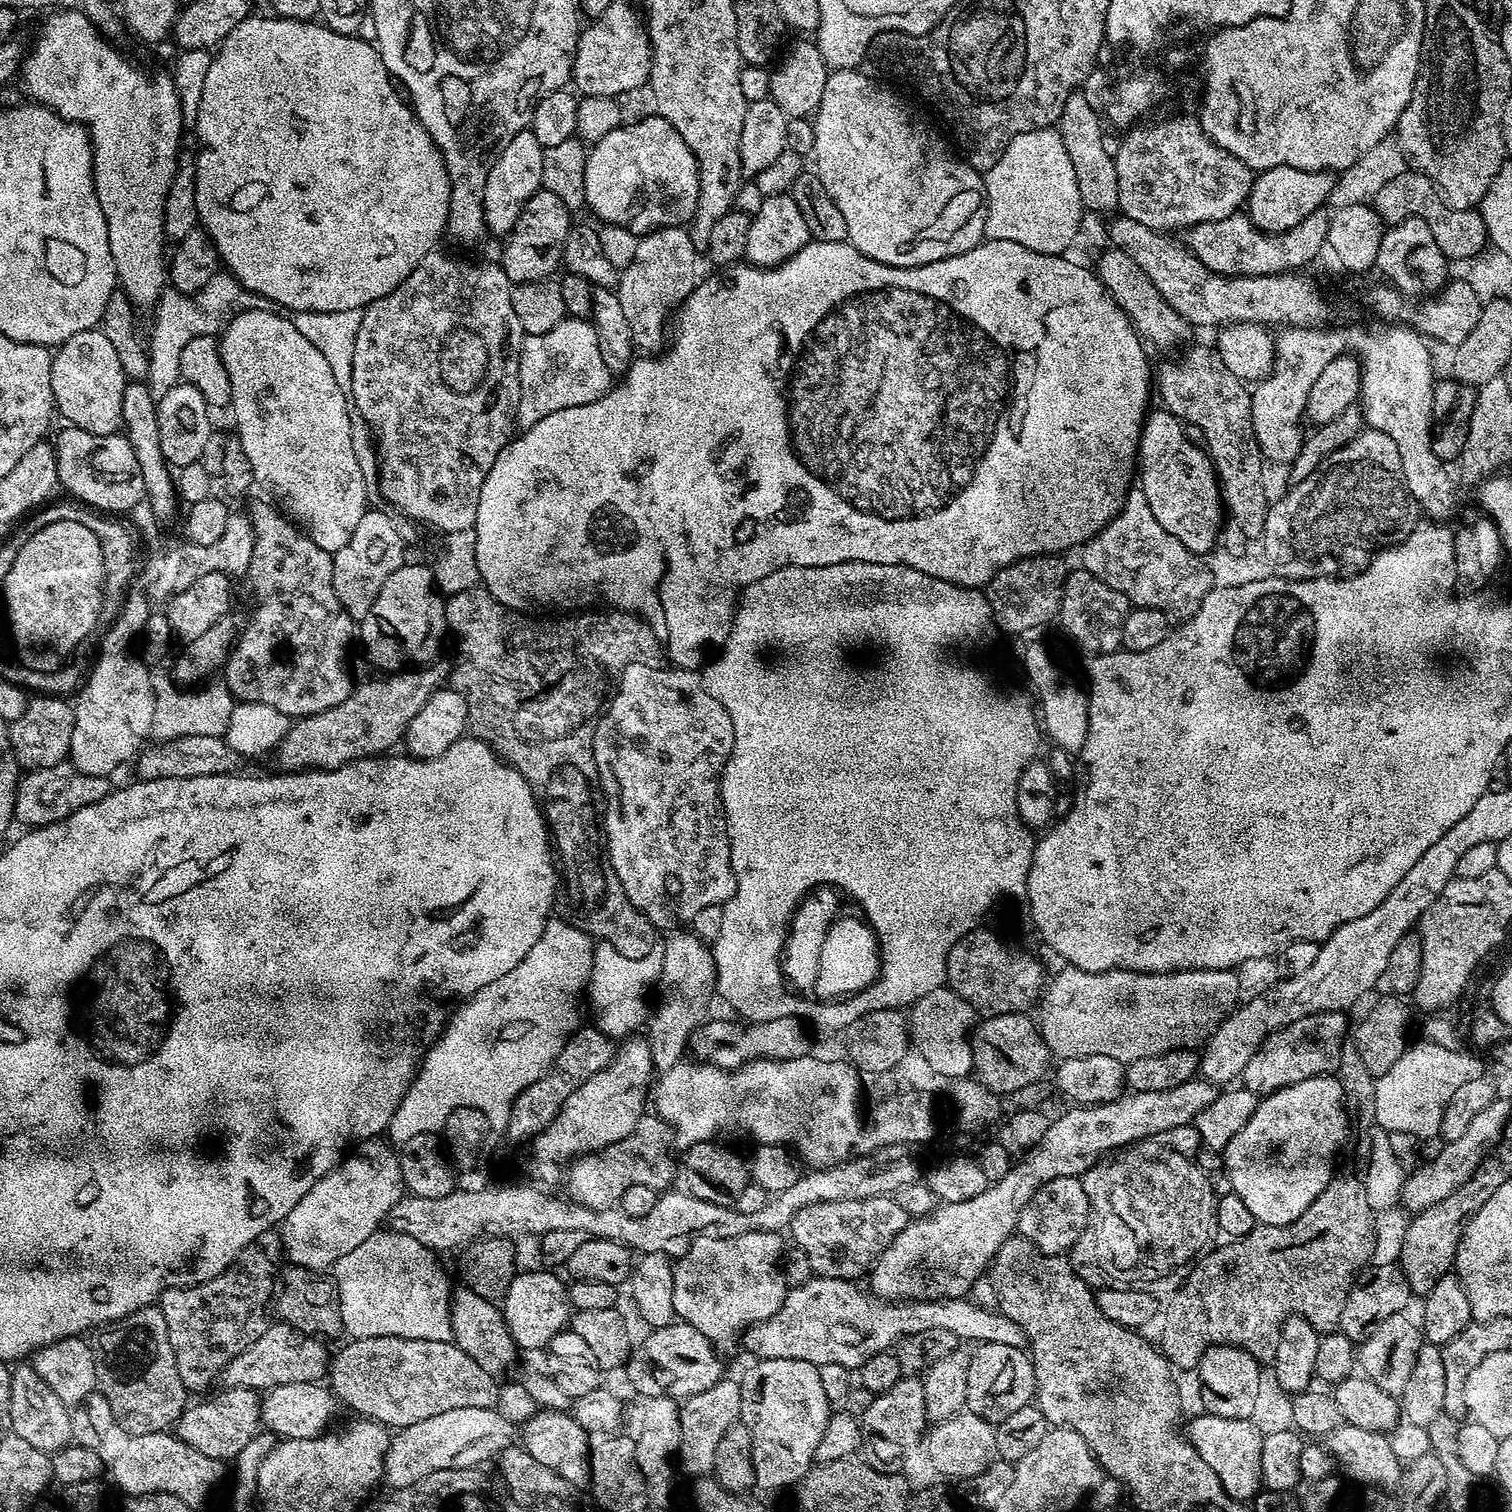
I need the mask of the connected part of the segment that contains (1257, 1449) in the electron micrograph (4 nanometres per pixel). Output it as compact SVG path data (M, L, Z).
M1205 1414L1205 1416L1198 1417L1189 1428L1187 1425L1186 1432L1192 1441L1192 1445L1202 1454L1202 1458L1206 1458L1206 1462L1214 1470L1214 1474L1218 1474L1222 1486L1232 1495L1233 1500L1248 1502L1253 1499L1251 1496L1256 1491L1261 1491L1265 1433L1263 1431L1260 1432L1256 1422Z

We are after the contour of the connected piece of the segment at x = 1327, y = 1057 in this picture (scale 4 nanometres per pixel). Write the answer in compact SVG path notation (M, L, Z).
M1343 1011L1312 1012L1290 1022L1260 1043L1260 1048L1246 1062L1242 1073L1243 1087L1257 1094L1277 1092L1280 1088L1314 1076L1335 1073L1344 1056L1344 1039L1349 1039L1350 1024Z

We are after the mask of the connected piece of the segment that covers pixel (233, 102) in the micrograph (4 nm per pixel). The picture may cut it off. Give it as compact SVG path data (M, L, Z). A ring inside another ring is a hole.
M253 14L247 16L225 40L221 40L215 49L209 70L206 73L206 80L203 83L201 101L198 105L197 118L194 123L196 129L196 140L200 143L200 152L195 153L196 157L196 215L203 231L207 232L212 239L212 245L216 247L219 253L223 267L240 281L243 288L249 293L257 292L260 296L265 296L268 300L273 300L281 309L290 308L293 313L298 311L340 311L354 310L355 308L365 309L373 304L378 298L390 294L405 280L407 276L414 271L422 262L422 258L437 247L440 235L445 235L448 226L448 207L450 206L450 182L448 181L448 168L444 164L444 158L440 154L438 145L432 140L432 136L424 128L420 120L417 119L415 111L406 103L405 97L396 93L397 85L390 75L388 68L384 65L384 59L381 58L379 51L371 43L360 40L356 36L343 36L337 32L332 32L320 22L309 22L307 20L281 20L275 15L259 16Z

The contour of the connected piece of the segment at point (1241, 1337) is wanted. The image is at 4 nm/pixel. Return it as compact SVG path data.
M1352 1164L1346 1165L1341 1172L1339 1169L1322 1194L1294 1222L1257 1223L1250 1234L1227 1242L1229 1244L1222 1245L1217 1252L1209 1251L1201 1259L1196 1276L1186 1278L1182 1286L1175 1289L1168 1305L1157 1310L1143 1326L1142 1335L1156 1345L1177 1369L1195 1369L1206 1352L1218 1344L1244 1348L1261 1362L1275 1361L1280 1331L1288 1316L1304 1316L1321 1334L1331 1333L1337 1327L1348 1292L1357 1279L1355 1276L1364 1267L1369 1267L1376 1244L1376 1220L1361 1169Z

